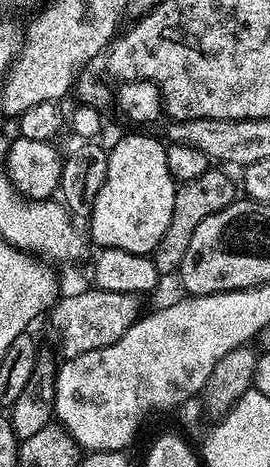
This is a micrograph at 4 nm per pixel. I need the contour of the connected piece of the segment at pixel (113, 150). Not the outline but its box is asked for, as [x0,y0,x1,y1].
[88,135,178,255]

